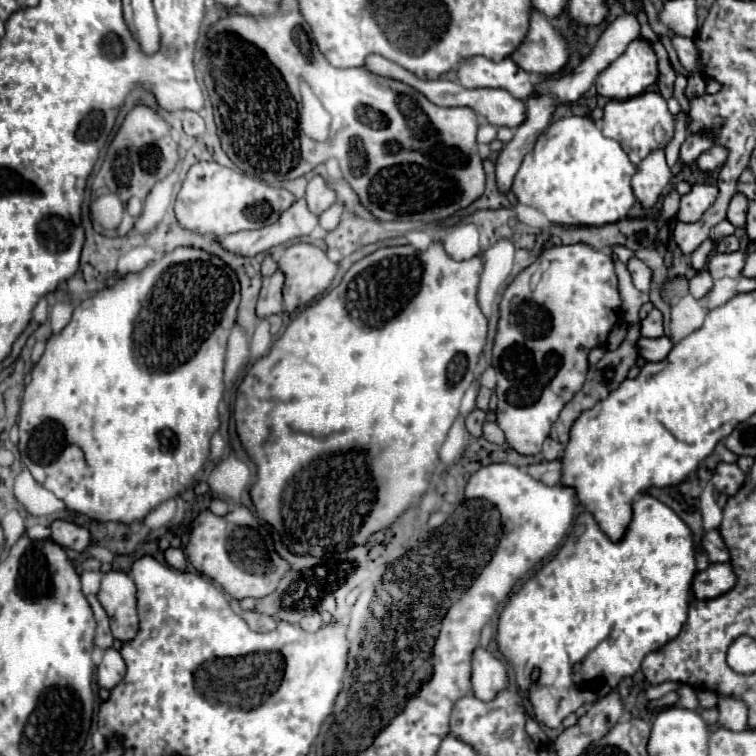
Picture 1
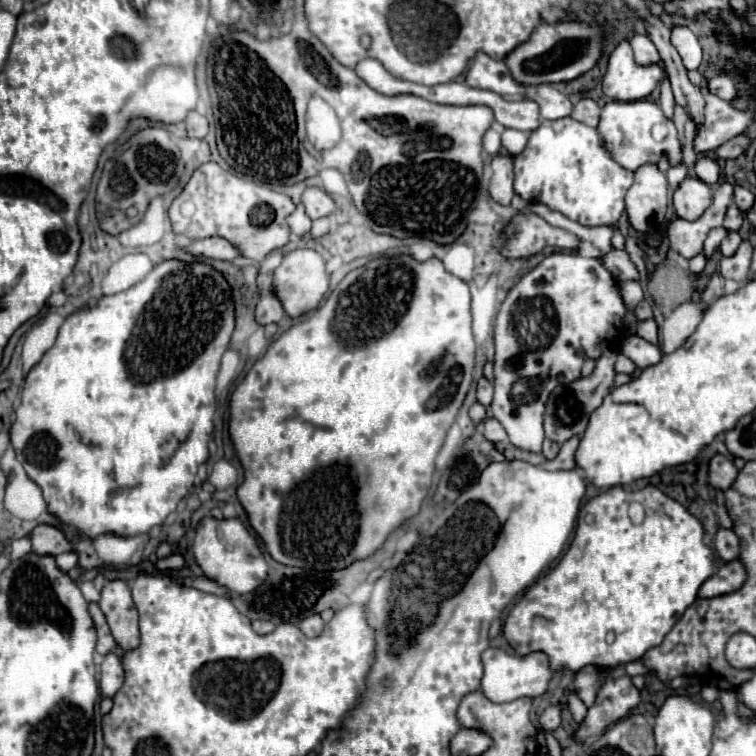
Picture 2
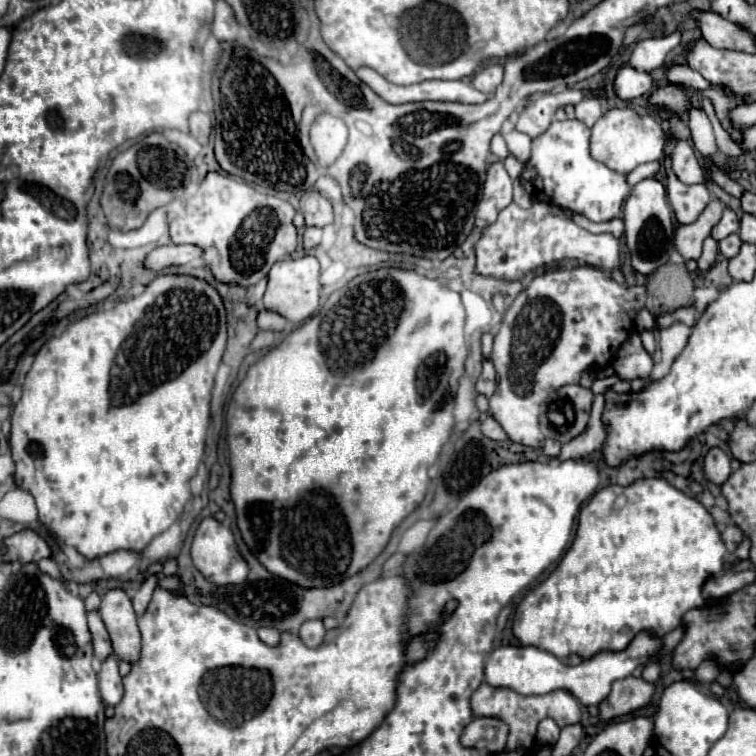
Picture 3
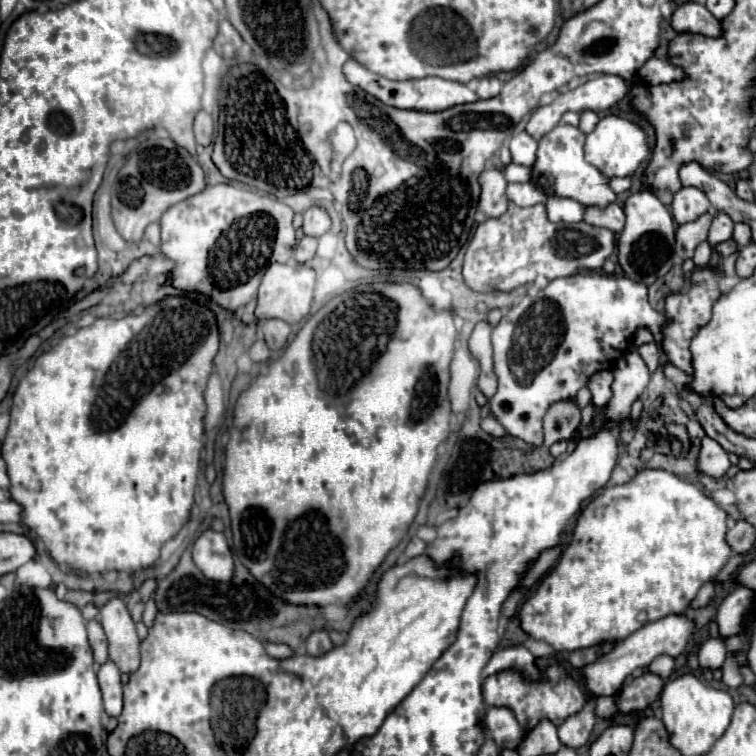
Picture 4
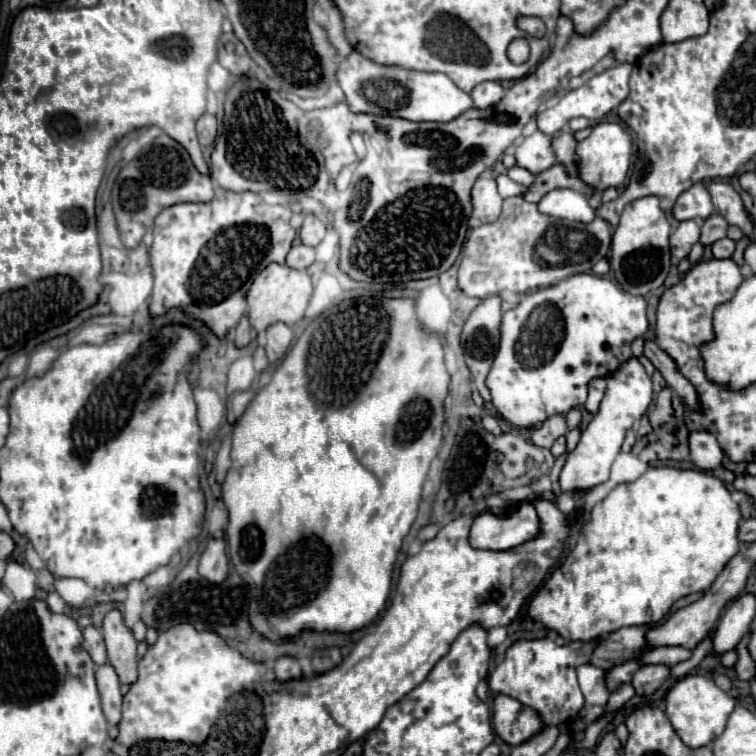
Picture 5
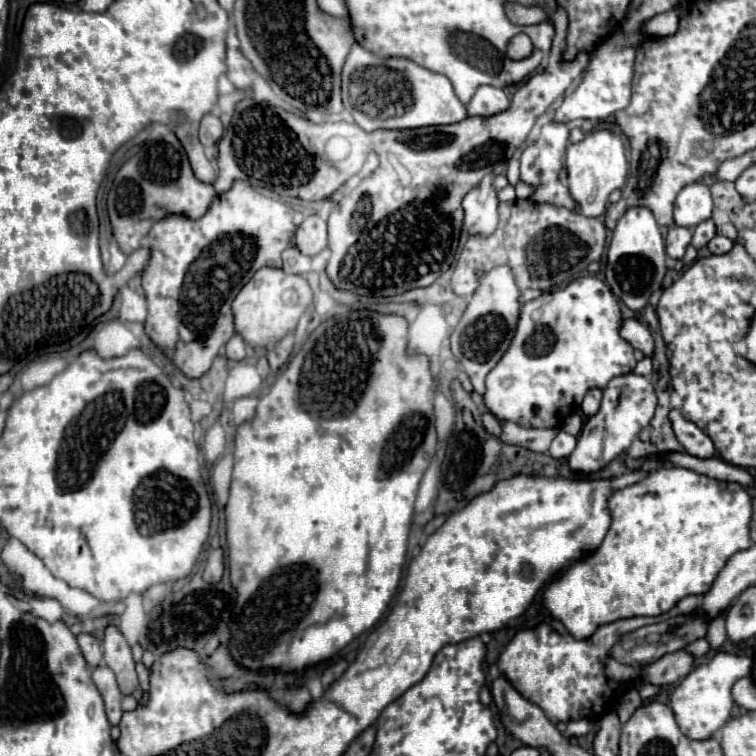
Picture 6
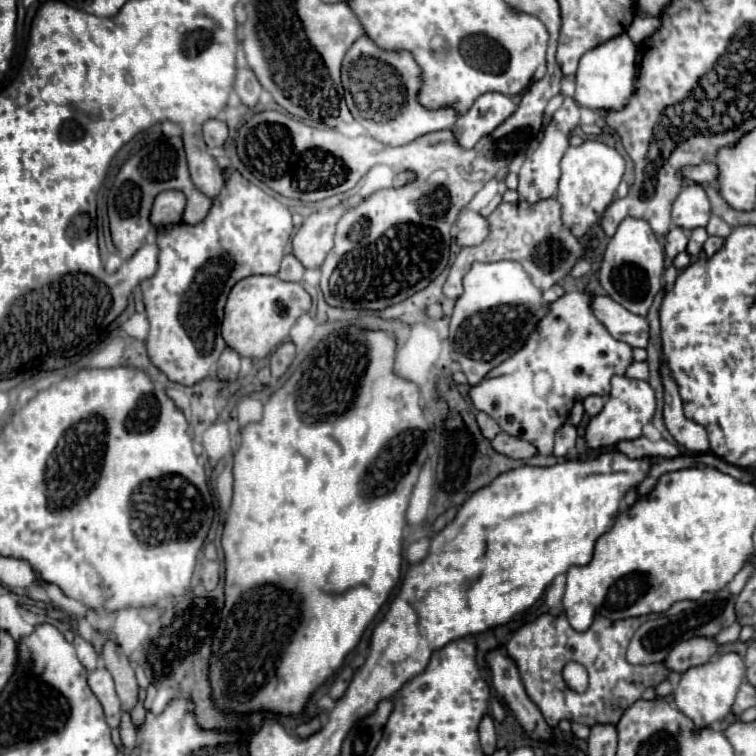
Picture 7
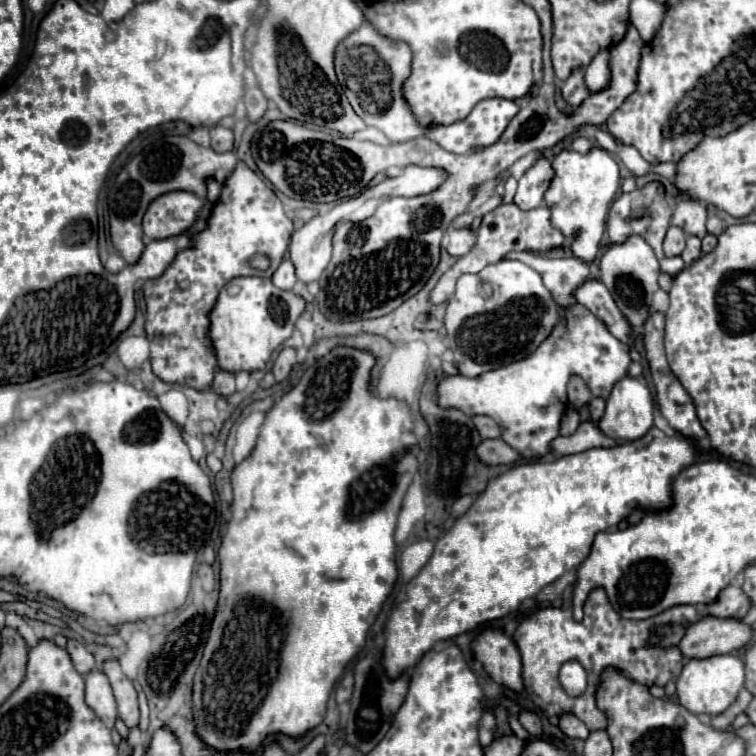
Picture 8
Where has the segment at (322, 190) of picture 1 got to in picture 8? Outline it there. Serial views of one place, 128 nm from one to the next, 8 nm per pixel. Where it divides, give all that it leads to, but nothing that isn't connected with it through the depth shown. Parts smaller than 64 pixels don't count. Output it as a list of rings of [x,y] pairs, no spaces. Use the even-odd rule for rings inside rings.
[[[350,198],[344,202],[344,218],[340,218],[340,210],[332,210],[324,216],[314,216],[308,220],[300,230],[292,234],[290,242],[290,260],[296,266],[296,276],[302,282],[312,282],[318,280],[320,274],[326,270],[330,258],[332,258],[332,236],[336,230],[336,224],[342,220],[354,220],[356,214],[358,218],[364,218],[362,212],[354,212],[356,202],[360,200]],[[352,200],[352,202],[350,202]],[[348,208],[348,210],[346,210]],[[346,212],[350,216],[346,216]]]

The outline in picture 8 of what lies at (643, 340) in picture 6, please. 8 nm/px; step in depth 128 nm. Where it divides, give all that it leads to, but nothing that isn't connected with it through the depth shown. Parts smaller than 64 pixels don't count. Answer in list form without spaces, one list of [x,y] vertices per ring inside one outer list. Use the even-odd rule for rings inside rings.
[[[586,280],[580,288],[576,288],[572,292],[572,296],[576,298],[578,304],[582,304],[590,312],[594,312],[594,316],[598,316],[606,324],[606,328],[610,330],[610,334],[614,338],[622,340],[624,344],[630,344],[636,340],[634,328],[630,328],[630,324],[626,324],[626,316],[622,316],[620,308],[612,300],[608,288],[602,286],[598,280]]]

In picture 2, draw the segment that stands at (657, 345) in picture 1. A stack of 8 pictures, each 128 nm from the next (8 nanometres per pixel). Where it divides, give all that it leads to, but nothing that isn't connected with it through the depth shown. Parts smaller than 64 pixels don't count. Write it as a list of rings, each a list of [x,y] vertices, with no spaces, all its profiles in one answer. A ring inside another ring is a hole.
[[[628,336],[622,344],[622,352],[638,366],[638,368],[648,368],[652,364],[658,364],[662,358],[662,350],[656,344],[646,342],[640,336]]]

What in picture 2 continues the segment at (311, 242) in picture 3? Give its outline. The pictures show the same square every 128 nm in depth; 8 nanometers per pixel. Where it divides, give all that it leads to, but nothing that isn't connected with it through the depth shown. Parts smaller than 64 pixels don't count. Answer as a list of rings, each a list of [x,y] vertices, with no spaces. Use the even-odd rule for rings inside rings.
[[[320,218],[320,220],[314,220],[314,222],[312,222],[310,234],[312,234],[312,238],[320,238],[320,236],[324,236],[328,230],[330,230],[330,218]]]

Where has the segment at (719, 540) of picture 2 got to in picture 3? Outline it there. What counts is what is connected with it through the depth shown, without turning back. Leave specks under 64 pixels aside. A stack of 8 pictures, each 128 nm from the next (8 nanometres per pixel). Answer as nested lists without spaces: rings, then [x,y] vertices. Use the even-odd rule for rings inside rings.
[[[734,524],[726,526],[726,528],[722,530],[722,540],[724,540],[724,544],[726,544],[726,550],[728,550],[728,552],[734,552],[734,550],[738,548],[742,536],[744,536],[744,532],[742,532],[738,526],[734,526]]]

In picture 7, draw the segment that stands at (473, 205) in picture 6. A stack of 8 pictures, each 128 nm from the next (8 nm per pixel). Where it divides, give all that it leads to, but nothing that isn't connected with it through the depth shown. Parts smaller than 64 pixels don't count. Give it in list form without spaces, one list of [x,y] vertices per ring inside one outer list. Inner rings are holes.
[[[462,208],[458,216],[458,228],[456,240],[460,246],[476,246],[490,234],[488,218],[470,208]]]

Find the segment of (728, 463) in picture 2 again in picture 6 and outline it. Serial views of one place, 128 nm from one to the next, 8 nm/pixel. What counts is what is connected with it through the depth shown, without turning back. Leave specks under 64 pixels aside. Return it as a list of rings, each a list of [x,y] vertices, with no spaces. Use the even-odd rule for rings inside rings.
[[[678,410],[670,412],[670,420],[672,420],[672,428],[674,428],[678,442],[684,446],[684,450],[690,456],[698,456],[698,458],[706,460],[716,454],[716,448],[714,448],[712,440],[706,436],[706,432],[702,432],[696,424],[684,420]]]

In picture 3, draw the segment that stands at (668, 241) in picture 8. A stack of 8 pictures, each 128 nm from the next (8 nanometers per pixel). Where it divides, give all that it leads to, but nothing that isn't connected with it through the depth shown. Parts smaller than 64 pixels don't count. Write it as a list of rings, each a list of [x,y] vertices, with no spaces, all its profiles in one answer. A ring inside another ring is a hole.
[[[714,198],[694,224],[676,228],[674,244],[684,260],[690,260],[690,258],[698,260],[698,256],[702,254],[702,242],[706,236],[710,236],[712,228],[718,224],[718,220],[722,218],[722,212],[724,212],[724,204],[718,198]]]

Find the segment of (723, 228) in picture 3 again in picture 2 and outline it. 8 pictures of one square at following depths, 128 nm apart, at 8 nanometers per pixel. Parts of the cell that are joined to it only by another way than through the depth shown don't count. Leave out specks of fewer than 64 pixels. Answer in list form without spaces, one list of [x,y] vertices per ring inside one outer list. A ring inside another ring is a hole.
[[[732,202],[732,204],[728,206],[726,218],[724,218],[724,228],[730,230],[730,232],[736,232],[736,230],[740,230],[742,222],[744,222],[744,212]]]

